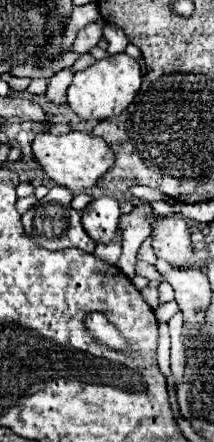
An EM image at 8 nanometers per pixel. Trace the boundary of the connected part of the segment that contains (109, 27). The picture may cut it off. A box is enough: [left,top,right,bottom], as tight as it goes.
[103,24,129,54]

